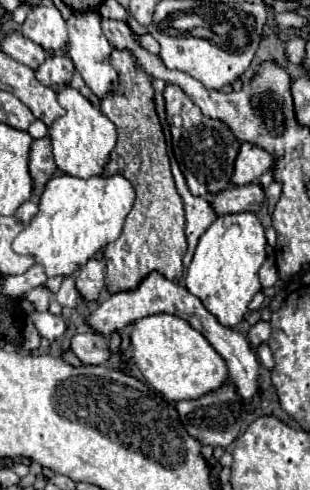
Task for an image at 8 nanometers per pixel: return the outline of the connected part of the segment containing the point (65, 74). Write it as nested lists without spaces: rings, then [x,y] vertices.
[[[50,55],[42,65],[38,65],[36,79],[46,85],[46,87],[58,87],[58,85],[66,85],[72,79],[72,71],[74,71],[74,63],[70,57],[66,55]]]

